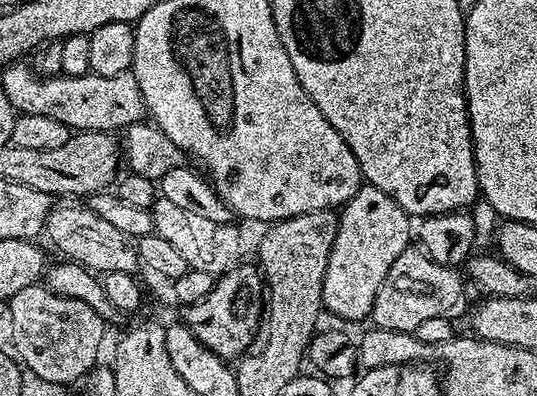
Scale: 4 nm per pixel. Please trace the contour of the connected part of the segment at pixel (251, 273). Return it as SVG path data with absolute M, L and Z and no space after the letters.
M241 262L229 272L218 275L211 292L205 298L199 298L199 302L184 305L183 312L183 323L207 350L226 362L236 361L254 347L253 339L257 332L259 336L259 325L263 320L263 277L254 265L252 268L246 262Z

